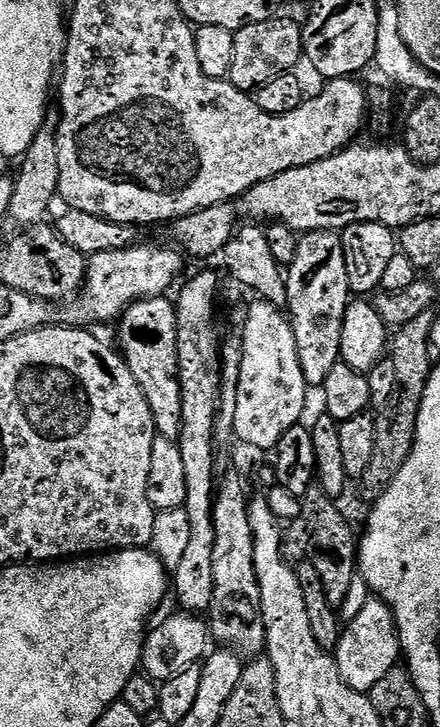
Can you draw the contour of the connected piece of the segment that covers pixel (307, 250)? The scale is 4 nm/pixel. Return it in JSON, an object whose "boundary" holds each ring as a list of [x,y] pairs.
{"boundary":[[[321,230],[305,232],[300,236],[298,254],[294,262],[287,265],[286,279],[288,282],[287,315],[290,317],[294,342],[298,350],[298,362],[302,366],[302,378],[309,389],[323,389],[326,378],[330,378],[330,370],[341,363],[342,324],[346,318],[346,310],[353,295],[350,282],[346,278],[346,258],[344,257],[343,239],[335,231]]]}

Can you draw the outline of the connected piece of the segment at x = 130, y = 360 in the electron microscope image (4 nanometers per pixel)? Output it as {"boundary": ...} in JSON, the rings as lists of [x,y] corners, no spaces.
{"boundary":[[[167,295],[155,296],[131,304],[118,321],[120,327],[119,351],[130,366],[130,374],[142,386],[146,402],[154,414],[154,426],[159,435],[179,441],[182,430],[182,390],[178,364],[178,318],[176,305]]]}

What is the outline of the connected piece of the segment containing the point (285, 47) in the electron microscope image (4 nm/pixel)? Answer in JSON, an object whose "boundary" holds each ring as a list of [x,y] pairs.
{"boundary":[[[277,16],[266,22],[251,23],[235,33],[234,57],[228,79],[236,89],[253,93],[268,81],[284,72],[297,69],[303,59],[303,29],[290,18]]]}

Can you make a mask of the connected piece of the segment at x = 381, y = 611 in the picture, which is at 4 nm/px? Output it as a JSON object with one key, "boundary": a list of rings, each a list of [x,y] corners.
{"boundary":[[[369,598],[366,606],[354,614],[354,618],[343,625],[340,641],[336,647],[335,653],[338,674],[342,674],[342,682],[350,686],[350,690],[368,694],[381,678],[386,678],[386,674],[394,667],[397,667],[401,659],[400,639],[396,633],[396,616],[392,613],[392,607],[384,600],[379,598]]]}

